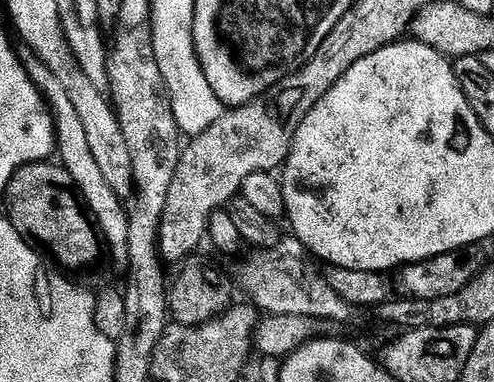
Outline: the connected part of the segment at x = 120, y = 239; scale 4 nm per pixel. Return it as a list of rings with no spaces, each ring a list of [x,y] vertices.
[[[34,57],[23,59],[23,68],[29,73],[29,77],[37,85],[37,89],[47,101],[47,106],[51,109],[51,114],[55,117],[55,142],[57,144],[57,159],[64,169],[69,173],[69,177],[79,190],[79,198],[89,209],[92,219],[96,223],[99,234],[103,238],[104,246],[108,258],[112,264],[119,267],[124,266],[128,259],[127,240],[129,234],[128,216],[125,211],[124,200],[109,187],[105,181],[104,174],[97,166],[97,157],[93,157],[93,149],[89,149],[89,139],[85,137],[85,125],[81,125],[81,117],[77,117],[77,109],[73,109],[73,104],[69,101],[65,89],[61,89],[61,84],[49,73],[47,66]]]

